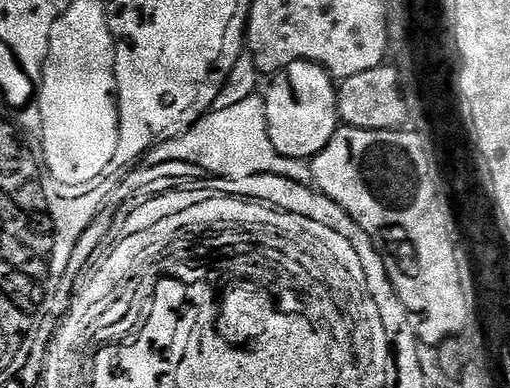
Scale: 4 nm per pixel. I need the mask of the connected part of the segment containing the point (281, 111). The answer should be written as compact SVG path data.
M293 62L269 79L270 91L264 94L268 136L285 158L313 160L338 130L338 91L335 79L317 62Z

